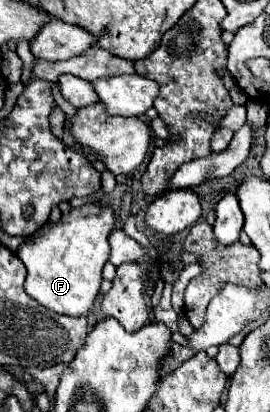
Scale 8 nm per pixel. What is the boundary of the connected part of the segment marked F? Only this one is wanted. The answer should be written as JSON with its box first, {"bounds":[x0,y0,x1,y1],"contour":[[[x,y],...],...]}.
{"bounds":[17,204,115,316],"contour":[[[85,204],[71,208],[59,222],[47,222],[37,234],[25,238],[17,256],[27,268],[25,290],[41,306],[67,316],[85,316],[91,312],[101,286],[101,270],[109,260],[107,236],[115,228],[111,206]]]}

